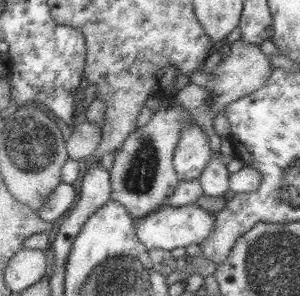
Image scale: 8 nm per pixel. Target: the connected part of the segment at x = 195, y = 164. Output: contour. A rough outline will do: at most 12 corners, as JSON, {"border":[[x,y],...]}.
{"border":[[199,125],[181,127],[172,152],[177,180],[198,178],[212,155]]}

